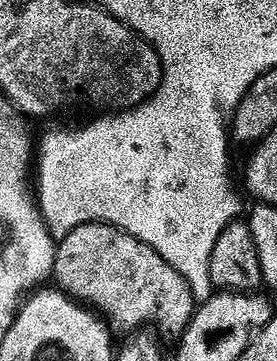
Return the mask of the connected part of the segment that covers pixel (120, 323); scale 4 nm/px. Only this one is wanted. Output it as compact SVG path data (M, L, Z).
M86 223L66 232L58 240L55 248L54 281L54 286L62 294L94 309L116 332L135 333L146 328L143 327L146 323L160 323L179 333L189 322L187 306L193 303L193 296L181 273L169 266L156 251L116 227L110 227L108 223Z

